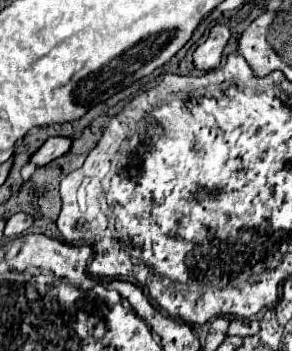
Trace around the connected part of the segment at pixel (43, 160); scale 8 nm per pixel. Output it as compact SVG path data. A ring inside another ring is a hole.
M50 137L50 139L32 155L30 161L36 163L38 167L48 165L50 161L66 155L66 153L70 151L70 147L72 147L72 141L74 141L72 137Z

